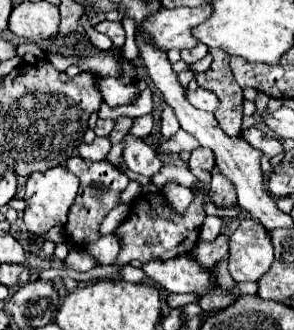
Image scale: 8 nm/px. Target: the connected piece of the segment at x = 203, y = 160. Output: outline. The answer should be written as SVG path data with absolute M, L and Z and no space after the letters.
M198 147L196 151L190 153L190 161L188 161L188 165L190 165L192 169L194 169L194 167L200 167L200 169L208 169L208 171L212 171L214 165L216 165L216 161L214 161L212 151L208 151L206 147Z

